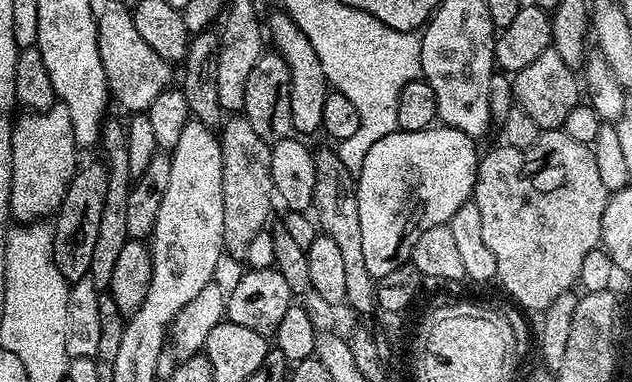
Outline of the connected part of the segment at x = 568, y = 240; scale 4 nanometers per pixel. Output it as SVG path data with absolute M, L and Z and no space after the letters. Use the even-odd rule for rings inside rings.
M561 128L539 132L536 143L532 143L532 147L521 149L520 147L512 147L505 143L498 143L495 149L490 149L487 153L485 150L481 154L472 200L476 207L480 207L484 243L488 243L488 248L492 250L492 255L496 255L497 284L500 283L506 288L507 295L516 304L523 305L526 309L545 311L554 299L575 288L578 276L580 275L580 266L584 263L584 255L588 255L588 251L599 248L602 240L602 220L604 219L604 207L606 206L607 196L604 183L600 179L600 171L596 168L593 148L584 143L576 143L576 139L571 139Z

